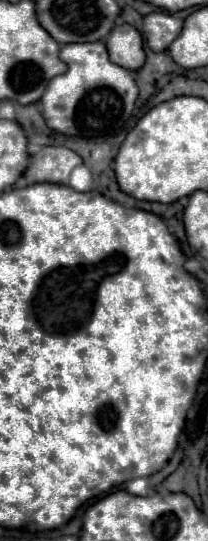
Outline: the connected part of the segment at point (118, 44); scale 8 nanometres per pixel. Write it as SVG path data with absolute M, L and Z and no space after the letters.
M119 24L111 30L111 34L105 40L105 46L109 50L111 62L117 66L123 66L125 70L139 70L145 64L145 50L143 50L143 38L141 34L129 26Z

